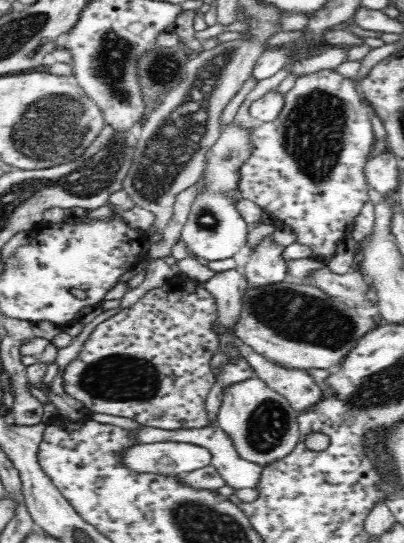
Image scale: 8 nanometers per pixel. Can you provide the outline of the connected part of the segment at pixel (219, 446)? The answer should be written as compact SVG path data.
M141 425L133 429L125 429L129 432L129 438L137 440L137 443L159 443L159 442L177 442L177 443L191 443L199 447L205 447L209 450L212 456L210 466L217 469L219 477L225 480L225 485L236 489L245 489L245 487L255 488L259 483L262 466L253 464L239 457L231 438L221 430L218 425L205 426L199 429L176 429L164 430L157 427Z

